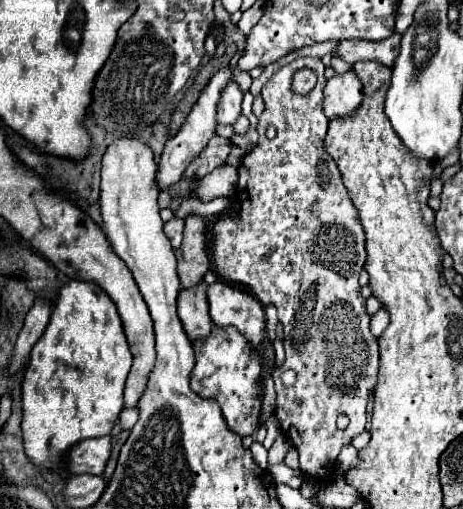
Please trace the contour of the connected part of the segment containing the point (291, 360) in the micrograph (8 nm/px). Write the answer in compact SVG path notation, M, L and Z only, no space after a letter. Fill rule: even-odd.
M299 57L295 59L293 63L281 67L267 83L265 87L261 89L261 97L265 101L265 111L263 115L259 117L259 125L257 125L257 131L259 131L259 143L253 151L249 151L243 161L241 161L241 167L239 167L239 183L237 183L237 199L239 199L239 217L219 217L211 229L213 233L213 241L211 241L211 261L213 261L213 269L217 271L219 277L223 277L225 281L233 281L233 283L239 283L243 287L247 287L251 293L255 293L255 297L265 305L265 301L271 301L275 307L277 307L277 313L279 313L279 321L283 323L283 329L285 329L285 339L283 339L283 345L285 345L285 363L277 369L277 373L273 373L273 381L275 381L275 389L277 389L277 409L275 409L275 417L279 419L281 423L281 431L285 433L287 441L291 441L291 445L295 445L295 449L299 451L299 467L301 471L307 475L307 477L317 477L317 481L327 481L331 475L333 475L333 467L335 467L335 461L341 453L341 449L345 445L351 445L353 437L361 435L365 431L365 421L367 421L367 401L369 401L369 395L373 395L375 391L375 383L377 383L377 371L379 371L379 347L377 347L377 339L375 335L371 335L371 329L369 329L369 321L371 321L371 315L367 313L367 307L365 307L365 299L361 295L361 287L359 287L359 273L365 265L365 259L367 259L367 253L365 253L365 231L361 227L361 219L359 219L359 211L355 209L355 205L351 203L349 195L347 195L347 187L343 185L341 181L341 171L339 167L335 167L335 161L325 153L323 149L323 137L327 133L327 123L329 119L325 117L323 113L323 87L325 87L325 75L323 75L323 61L317 59L317 57ZM301 67L311 67L315 73L317 73L317 85L315 89L309 93L309 95L297 95L291 91L291 75L301 69ZM273 125L277 129L277 137L269 139L265 137L265 131L267 127ZM283 369L293 369L297 373L297 381L293 387L285 387L279 379L281 371ZM339 415L347 415L349 417L349 425L345 431L339 431L337 429L337 419Z

